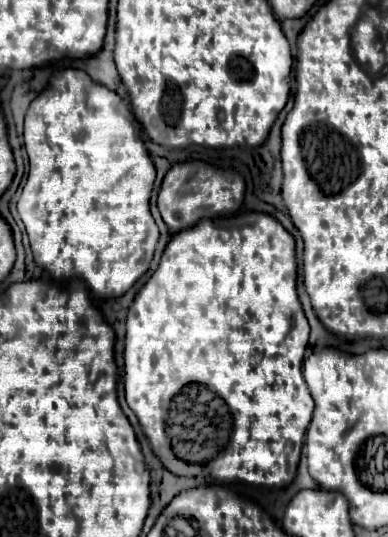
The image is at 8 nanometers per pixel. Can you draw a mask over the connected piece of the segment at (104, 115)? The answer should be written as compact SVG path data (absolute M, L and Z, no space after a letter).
M65 68L61 72L55 72L49 80L49 86L31 102L27 114L25 114L25 150L29 156L29 176L27 182L23 186L21 198L17 202L17 212L25 224L25 230L29 234L29 244L33 250L33 258L35 264L39 264L41 268L45 268L47 272L51 272L57 280L65 280L65 278L81 278L87 282L87 286L91 288L91 292L95 292L97 296L105 296L105 298L119 298L123 296L147 270L149 264L153 260L153 252L159 240L159 228L149 212L149 198L153 192L153 184L155 184L155 166L151 156L147 154L143 140L139 136L139 124L135 120L135 116L131 114L127 102L123 102L113 90L105 88L103 84L97 84L91 80L91 76L83 70L77 68Z

